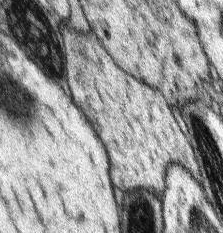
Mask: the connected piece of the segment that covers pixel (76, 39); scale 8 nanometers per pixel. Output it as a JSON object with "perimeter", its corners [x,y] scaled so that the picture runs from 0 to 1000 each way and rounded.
{"perimeter":[[[274,77],[251,86],[278,180],[274,266],[287,275],[283,318],[238,335],[256,335],[256,352],[274,352],[291,386],[309,386],[309,403],[327,403],[327,438],[363,455],[372,498],[390,502],[471,627],[489,670],[498,790],[543,824],[655,815],[717,845],[749,725],[776,704],[825,712],[892,773],[883,678],[839,584],[848,558],[816,524],[816,455],[758,438],[713,378],[673,373],[641,343],[610,339],[547,288],[529,288],[408,129],[381,146],[336,137],[323,120],[300,120]]]}

